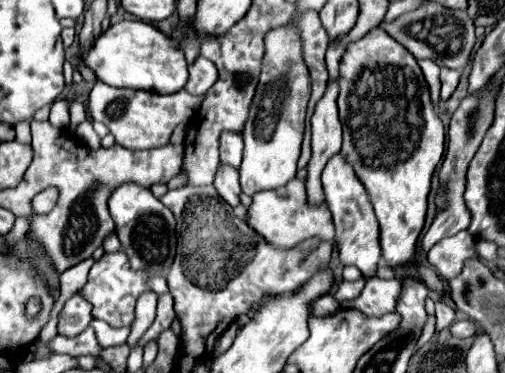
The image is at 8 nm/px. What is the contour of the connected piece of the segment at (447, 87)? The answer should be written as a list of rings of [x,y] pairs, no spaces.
[[[444,67],[440,71],[440,81],[442,81],[442,91],[440,91],[440,99],[442,101],[448,101],[450,95],[454,93],[456,85],[458,85],[458,79],[460,79],[460,71],[454,71],[454,69],[448,69]]]

